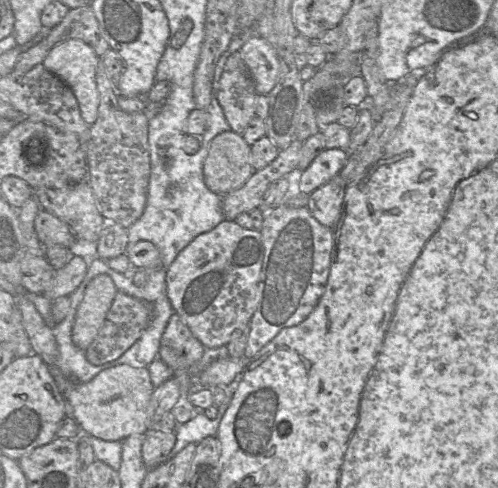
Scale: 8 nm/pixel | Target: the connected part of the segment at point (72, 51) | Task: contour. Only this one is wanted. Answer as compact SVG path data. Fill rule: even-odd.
M70 39L53 47L43 61L45 68L64 81L75 95L82 119L91 126L97 119L99 93L96 86L96 66L99 57L82 40Z

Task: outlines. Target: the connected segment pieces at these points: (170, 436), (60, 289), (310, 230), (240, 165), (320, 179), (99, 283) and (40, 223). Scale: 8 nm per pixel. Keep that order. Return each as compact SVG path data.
M148 429L143 435L142 459L148 469L153 469L165 462L165 458L175 445L175 431Z
M72 256L68 263L54 272L51 288L44 294L50 301L62 296L70 296L85 277L88 265L79 256Z
M279 205L264 215L260 230L262 241L262 266L256 291L256 310L251 317L249 335L244 358L254 357L282 329L298 325L314 310L327 284L331 253L333 249L333 228L320 224L307 206L293 208Z
M232 130L215 136L203 164L206 187L224 196L240 188L254 172L250 163L250 146L242 135Z
M323 149L311 164L300 173L300 191L309 195L336 177L344 167L347 157L348 151L345 149Z
M105 274L95 276L86 286L77 307L72 327L72 341L85 350L96 337L117 293L112 279Z
M41 209L34 221L37 237L44 247L61 245L66 248L76 241L71 229L53 214Z

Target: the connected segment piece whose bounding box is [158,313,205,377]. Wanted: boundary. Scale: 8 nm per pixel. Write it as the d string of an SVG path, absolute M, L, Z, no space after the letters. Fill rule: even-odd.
M174 313L162 334L158 358L176 377L188 374L189 368L201 359L204 349L180 316Z

